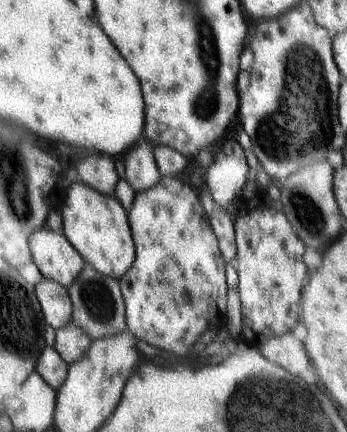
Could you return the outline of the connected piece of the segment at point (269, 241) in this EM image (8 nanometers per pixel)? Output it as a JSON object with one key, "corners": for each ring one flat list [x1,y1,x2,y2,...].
{"corners":[[260,190,243,202,232,219,236,236,235,268,243,320,255,326,267,326,259,340,291,333,299,324,299,308,305,287,305,244,293,232,280,199,272,199]]}

